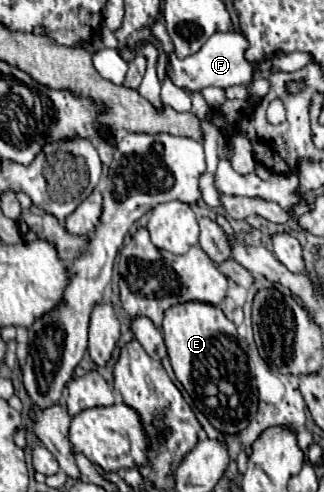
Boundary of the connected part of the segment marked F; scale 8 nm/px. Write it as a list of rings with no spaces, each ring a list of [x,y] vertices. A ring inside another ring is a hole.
[[[216,32],[196,54],[186,56],[186,58],[178,58],[176,52],[172,52],[168,56],[168,64],[166,64],[166,74],[170,76],[170,80],[182,88],[184,92],[190,94],[192,98],[192,112],[200,118],[200,120],[210,120],[212,118],[212,110],[206,104],[202,90],[208,86],[218,86],[218,88],[230,88],[230,86],[238,86],[238,84],[250,84],[252,82],[252,74],[256,70],[270,70],[270,58],[258,64],[250,64],[244,58],[244,50],[246,50],[248,42],[242,34],[238,32]]]

